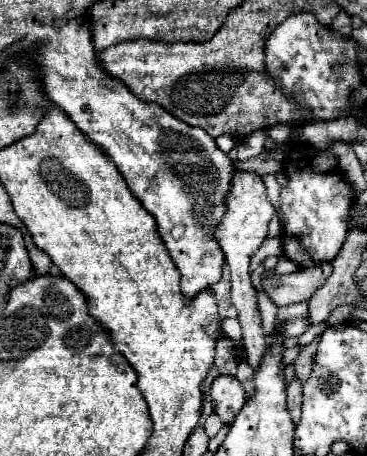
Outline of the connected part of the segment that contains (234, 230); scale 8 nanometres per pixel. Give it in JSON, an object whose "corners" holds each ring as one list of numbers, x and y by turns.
{"corners":[[235,171,231,179,229,193,225,197,225,215,215,227,215,239,221,245,225,253,225,261,231,269,231,299,233,305,239,313,239,323,243,327,243,347,247,353,247,363,251,369,257,369,263,353,265,353,265,337,263,337,263,327,261,327,261,317,257,309,257,291,251,283,249,277,249,259,251,255,261,247,263,239,267,237,267,225,271,217,275,215,275,207,271,205,267,197,267,189,263,185,263,179,257,173,251,171]]}

